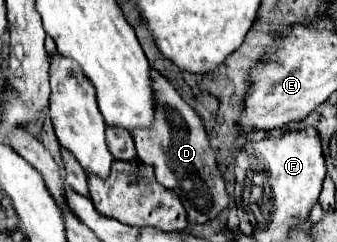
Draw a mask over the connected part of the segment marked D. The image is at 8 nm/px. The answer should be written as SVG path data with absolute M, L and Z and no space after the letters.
M151 70L151 88L157 114L151 128L133 130L137 156L141 162L153 166L159 184L175 190L181 196L189 222L205 224L229 206L229 194L225 192L225 182L217 168L215 152L209 146L209 138L205 134L201 118L177 94L173 84L157 70Z

